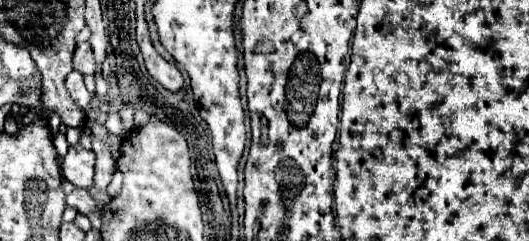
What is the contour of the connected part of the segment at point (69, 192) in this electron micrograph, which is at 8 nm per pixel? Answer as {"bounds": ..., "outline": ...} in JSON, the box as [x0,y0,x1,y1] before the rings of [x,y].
{"bounds":[62,180,96,214],"outline":[[[62,180],[62,188],[66,192],[66,204],[76,208],[82,214],[88,214],[90,210],[96,208],[96,202],[92,200],[92,196],[88,194],[88,190],[84,188],[76,188],[74,184],[68,184],[68,180]]]}

